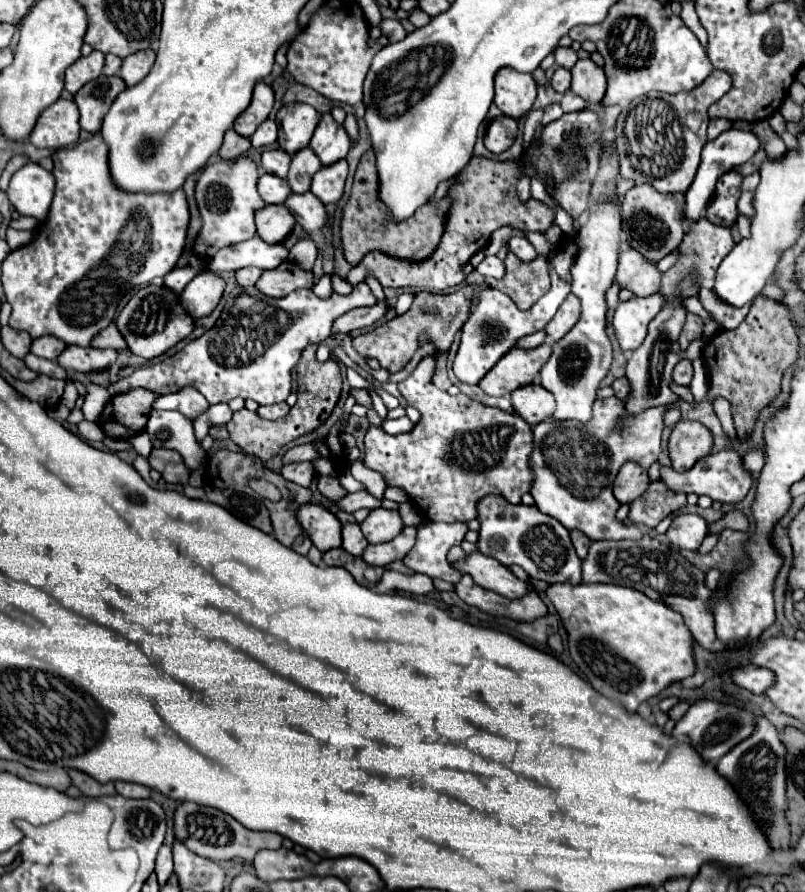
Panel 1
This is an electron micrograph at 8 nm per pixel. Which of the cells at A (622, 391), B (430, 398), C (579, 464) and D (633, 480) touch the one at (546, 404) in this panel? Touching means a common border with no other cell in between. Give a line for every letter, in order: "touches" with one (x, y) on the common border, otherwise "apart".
A: apart
B: touches (522, 418)
C: touches (541, 422)
D: apart

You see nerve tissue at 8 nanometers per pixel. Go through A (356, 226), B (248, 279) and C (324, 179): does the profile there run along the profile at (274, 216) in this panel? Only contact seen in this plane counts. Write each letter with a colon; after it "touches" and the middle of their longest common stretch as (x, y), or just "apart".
A: apart
B: apart
C: apart

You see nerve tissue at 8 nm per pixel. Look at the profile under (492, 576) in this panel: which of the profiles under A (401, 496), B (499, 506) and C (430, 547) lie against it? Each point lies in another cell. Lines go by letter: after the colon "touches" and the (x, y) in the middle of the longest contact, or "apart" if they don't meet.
A: apart
B: touches (493, 558)
C: touches (456, 570)

